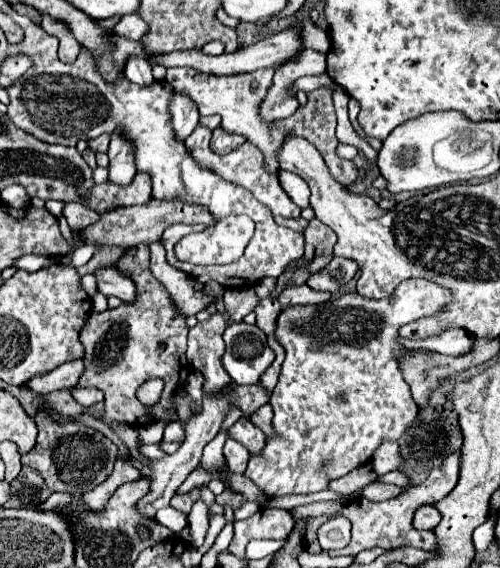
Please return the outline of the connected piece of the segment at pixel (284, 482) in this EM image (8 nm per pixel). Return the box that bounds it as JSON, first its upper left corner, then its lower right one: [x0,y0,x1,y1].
[245,278,453,496]

